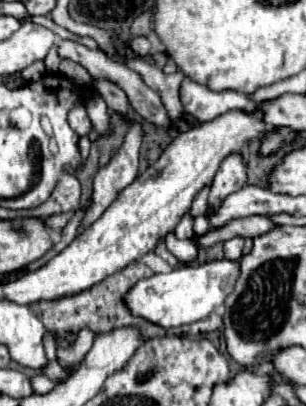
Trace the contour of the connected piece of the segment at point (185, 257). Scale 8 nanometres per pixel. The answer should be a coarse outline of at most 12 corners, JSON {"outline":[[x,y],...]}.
{"outline":[[168,234],[166,246],[184,264],[198,258],[192,240]]}

